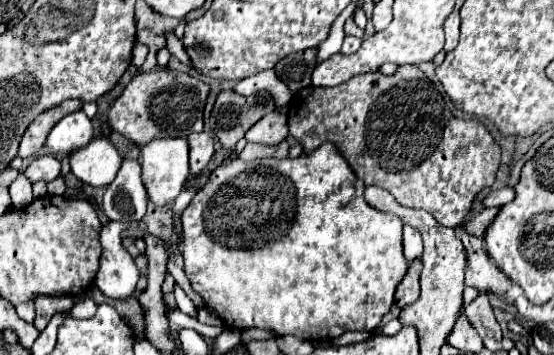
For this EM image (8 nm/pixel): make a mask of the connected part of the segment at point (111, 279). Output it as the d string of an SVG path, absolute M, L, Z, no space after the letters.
M116 221L114 225L102 225L100 229L102 257L94 285L108 297L124 299L134 293L140 273L134 265L132 255L124 249L120 233L136 227L138 223L130 223L130 227L126 227L124 223Z

